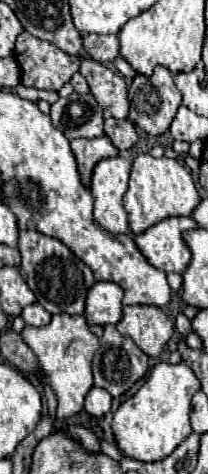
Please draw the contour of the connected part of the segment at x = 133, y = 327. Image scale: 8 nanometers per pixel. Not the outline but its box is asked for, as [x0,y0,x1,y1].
[117,306,173,356]

